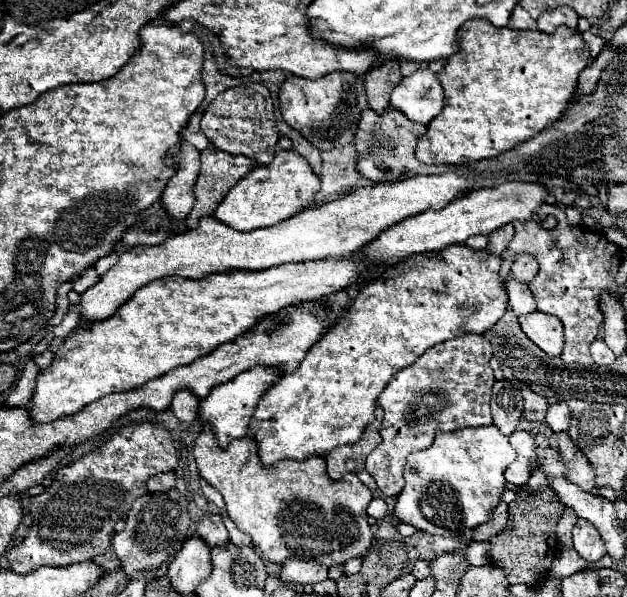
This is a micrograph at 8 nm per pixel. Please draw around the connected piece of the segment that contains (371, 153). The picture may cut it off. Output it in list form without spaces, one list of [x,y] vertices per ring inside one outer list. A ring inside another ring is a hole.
[[[388,108],[382,116],[374,114],[372,110],[364,110],[358,130],[356,130],[356,138],[354,144],[358,148],[358,172],[362,176],[366,176],[372,182],[394,182],[398,180],[402,174],[406,174],[408,168],[416,166],[416,158],[414,158],[414,146],[418,136],[422,136],[426,132],[424,124],[412,122],[408,120],[402,112]],[[368,118],[376,120],[376,130],[368,132]]]

